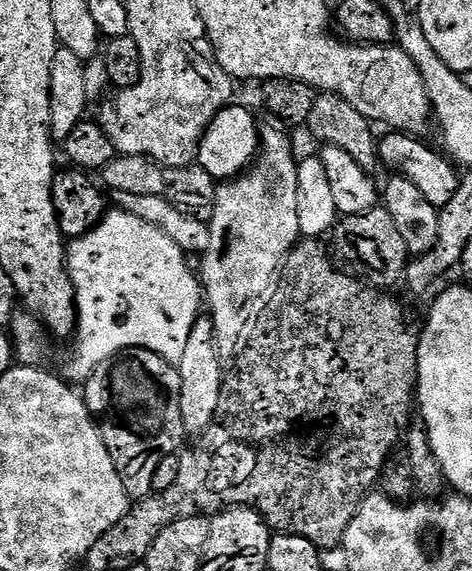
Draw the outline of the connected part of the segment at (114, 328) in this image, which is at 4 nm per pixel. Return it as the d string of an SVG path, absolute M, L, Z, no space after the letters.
M118 207L104 213L103 220L95 228L74 238L66 250L67 274L75 291L77 318L73 334L75 354L67 365L66 380L86 382L97 366L128 349L144 349L168 366L178 366L189 331L201 315L201 281L196 274L195 277L191 274L187 266L188 254L183 253L173 239L161 235L155 227L149 227L145 219L137 219L137 215Z

